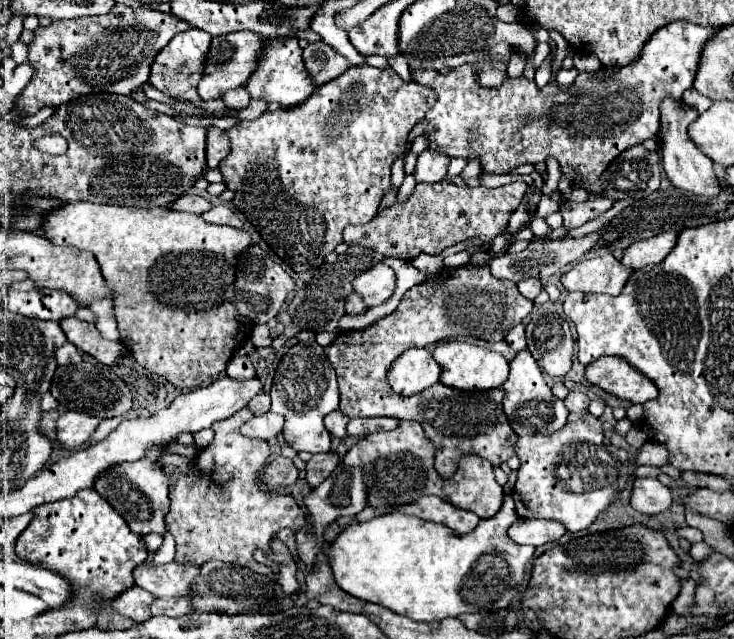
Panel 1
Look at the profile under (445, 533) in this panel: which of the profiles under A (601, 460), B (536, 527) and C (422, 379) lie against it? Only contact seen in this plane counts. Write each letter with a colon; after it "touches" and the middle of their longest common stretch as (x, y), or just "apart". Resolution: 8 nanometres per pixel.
A: touches (514, 505)
B: touches (515, 541)
C: apart

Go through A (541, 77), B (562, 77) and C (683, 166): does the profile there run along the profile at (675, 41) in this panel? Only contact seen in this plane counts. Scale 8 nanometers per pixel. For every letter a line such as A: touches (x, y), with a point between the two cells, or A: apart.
A: touches (540, 87)
B: touches (568, 85)
C: touches (659, 109)

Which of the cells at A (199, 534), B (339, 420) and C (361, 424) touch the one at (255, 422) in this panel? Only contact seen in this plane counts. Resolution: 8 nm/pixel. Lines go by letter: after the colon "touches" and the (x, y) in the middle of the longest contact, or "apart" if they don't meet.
A: touches (250, 437)
B: apart
C: apart

